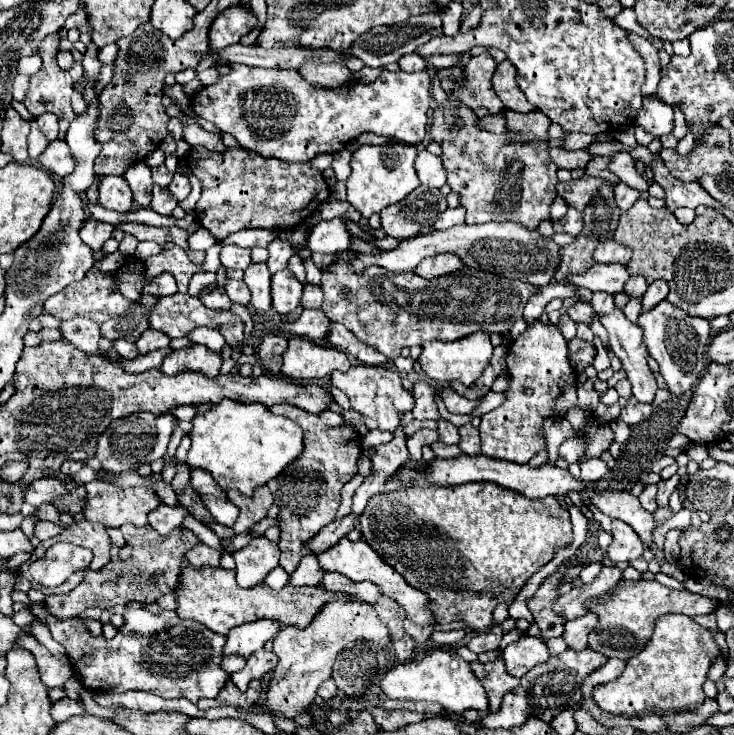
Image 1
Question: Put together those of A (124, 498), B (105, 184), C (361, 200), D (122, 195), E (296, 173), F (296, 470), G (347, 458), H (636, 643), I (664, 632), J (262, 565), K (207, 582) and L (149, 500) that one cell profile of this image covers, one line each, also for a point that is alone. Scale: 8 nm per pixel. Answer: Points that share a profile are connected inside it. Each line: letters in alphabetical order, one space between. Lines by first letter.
A L
B D
C
E
F G
H
I
J
K

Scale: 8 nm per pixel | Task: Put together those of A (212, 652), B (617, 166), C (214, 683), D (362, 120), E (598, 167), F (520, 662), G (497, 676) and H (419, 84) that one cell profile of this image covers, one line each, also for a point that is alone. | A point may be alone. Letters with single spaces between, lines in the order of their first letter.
A C
B
D H
E
F
G

